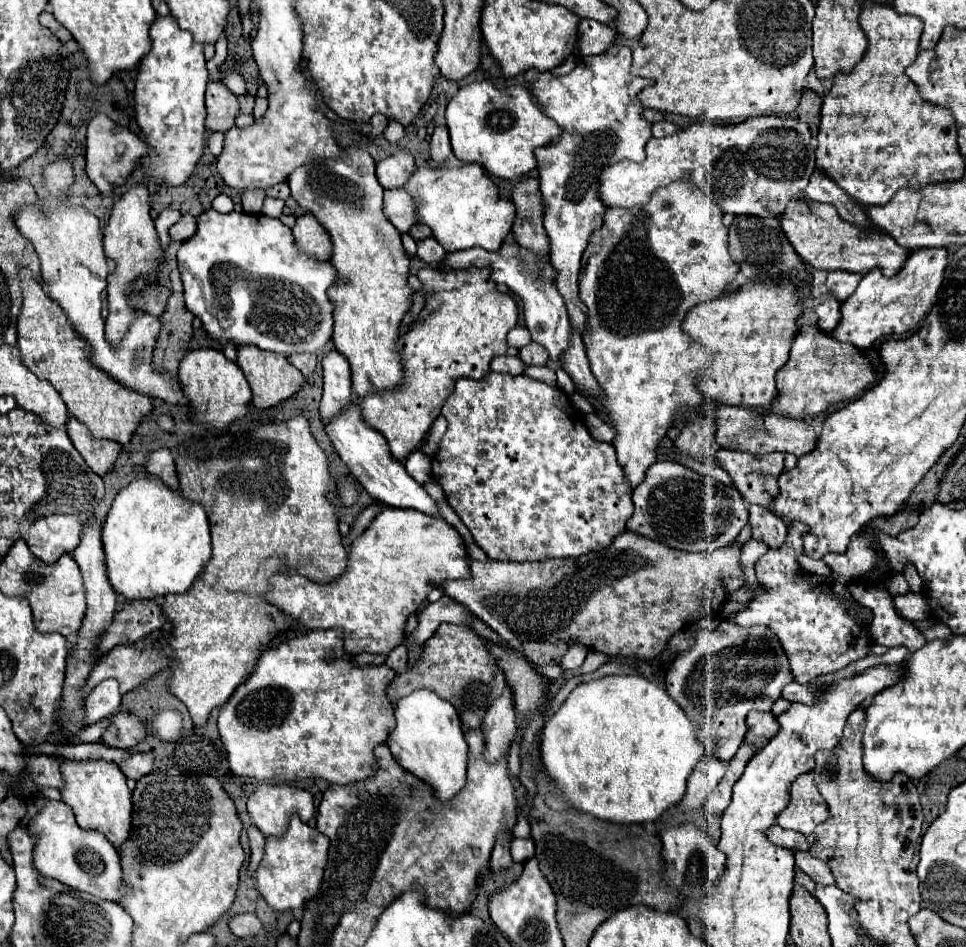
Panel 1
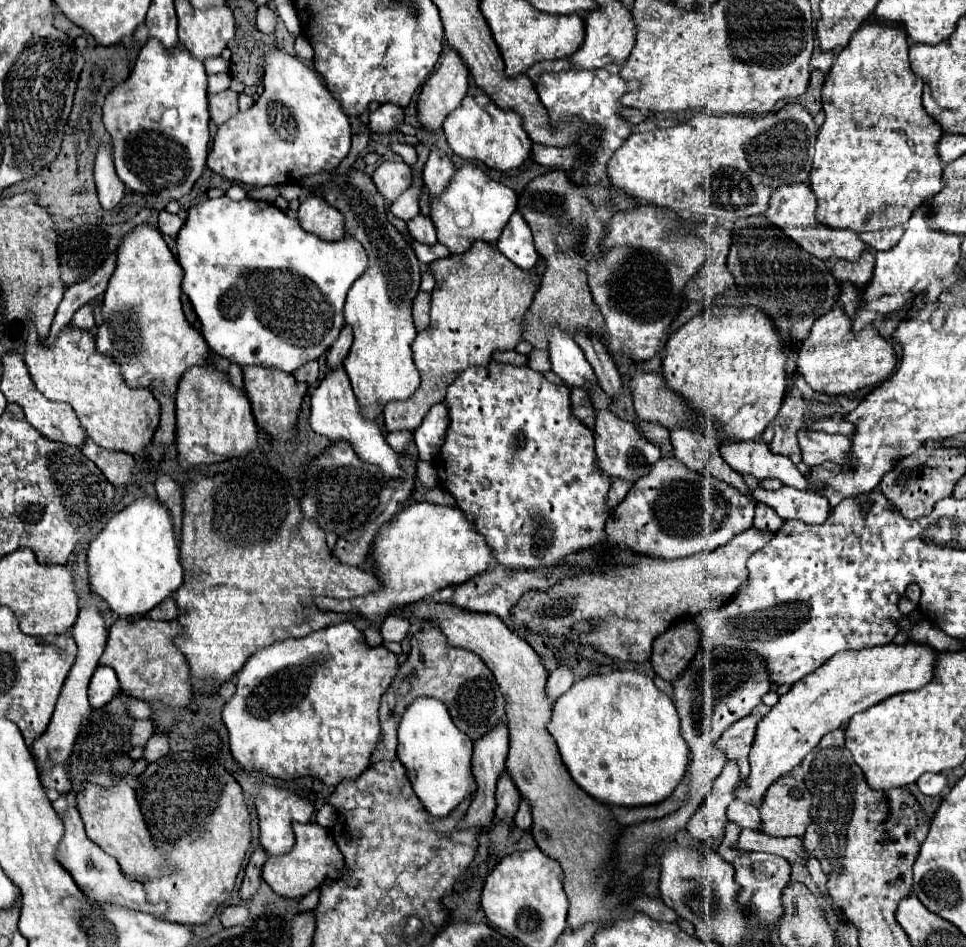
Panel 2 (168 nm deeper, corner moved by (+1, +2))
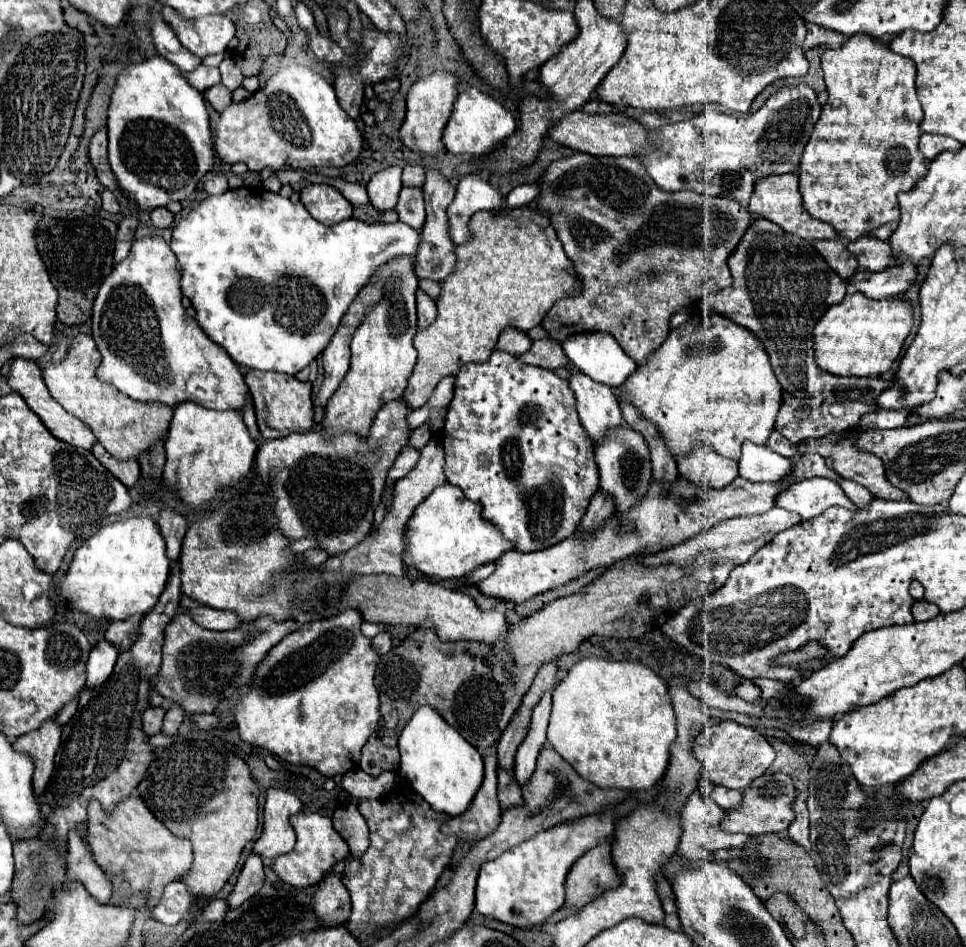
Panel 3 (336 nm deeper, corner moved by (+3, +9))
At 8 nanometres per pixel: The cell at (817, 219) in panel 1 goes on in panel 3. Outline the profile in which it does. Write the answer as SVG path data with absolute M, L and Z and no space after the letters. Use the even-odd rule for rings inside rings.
M785 173L785 175L769 175L767 179L759 179L755 183L755 191L749 199L749 211L755 213L755 217L769 219L777 223L781 229L785 229L791 235L797 235L807 241L815 239L839 239L835 229L819 219L813 219L801 205L801 193L797 187L797 173Z

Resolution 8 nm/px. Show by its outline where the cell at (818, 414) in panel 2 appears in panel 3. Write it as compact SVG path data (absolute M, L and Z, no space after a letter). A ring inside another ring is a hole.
M755 221L751 225L751 229L743 235L739 247L729 257L729 269L733 275L733 285L719 293L709 295L705 301L715 313L749 329L755 337L761 339L771 359L773 373L783 387L783 405L777 415L775 429L795 445L811 437L821 439L829 433L847 435L855 431L859 419L865 413L875 411L875 399L879 399L879 395L887 387L891 387L891 381L883 381L879 377L837 377L825 373L815 363L815 353L813 353L815 323L823 317L827 307L839 303L845 297L847 283L825 263L825 259L815 251L815 247L809 241L785 233L779 225L769 221ZM803 267L819 267L819 271L803 271Z

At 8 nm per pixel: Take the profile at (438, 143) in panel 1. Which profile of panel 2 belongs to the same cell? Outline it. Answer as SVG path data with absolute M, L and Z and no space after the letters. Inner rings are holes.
M433 148L429 154L429 160L425 162L425 168L423 168L423 182L429 188L429 194L431 196L441 194L445 190L445 186L449 184L453 172L455 172L455 166L449 160L449 156L443 154L443 150Z

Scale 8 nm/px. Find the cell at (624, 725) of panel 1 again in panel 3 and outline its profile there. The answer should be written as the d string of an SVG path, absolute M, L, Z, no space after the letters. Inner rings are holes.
M581 659L567 677L553 689L553 711L547 729L549 745L573 765L573 769L597 787L615 789L651 789L669 765L671 745L677 735L675 711L667 691L667 683L643 663L609 661L609 659Z

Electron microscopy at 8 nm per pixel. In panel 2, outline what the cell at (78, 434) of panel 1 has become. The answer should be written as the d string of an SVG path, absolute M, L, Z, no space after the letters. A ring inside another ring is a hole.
M85 440L81 446L81 452L95 462L95 466L105 474L105 478L113 484L113 486L121 486L127 484L135 472L135 462L131 454L125 452L109 452L105 448L99 448L93 440Z

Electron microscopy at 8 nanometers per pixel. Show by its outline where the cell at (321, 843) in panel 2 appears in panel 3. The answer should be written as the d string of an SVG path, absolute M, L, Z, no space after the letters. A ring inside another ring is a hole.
M301 811L301 813L293 815L289 821L297 833L297 845L293 847L291 853L277 857L273 863L273 869L285 883L291 883L293 887L317 885L337 861L341 861L349 855L349 847L347 847L345 839L333 829L331 819L325 815Z

